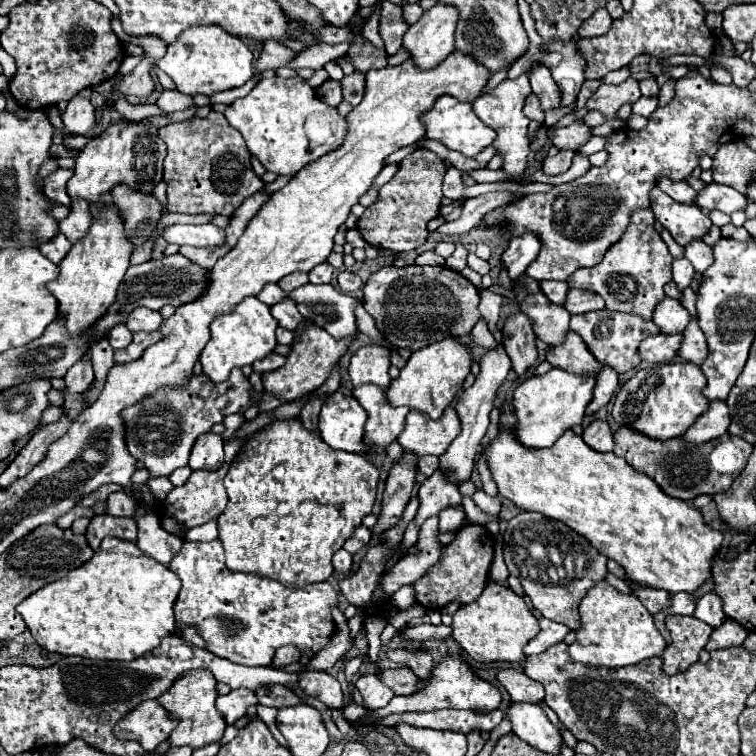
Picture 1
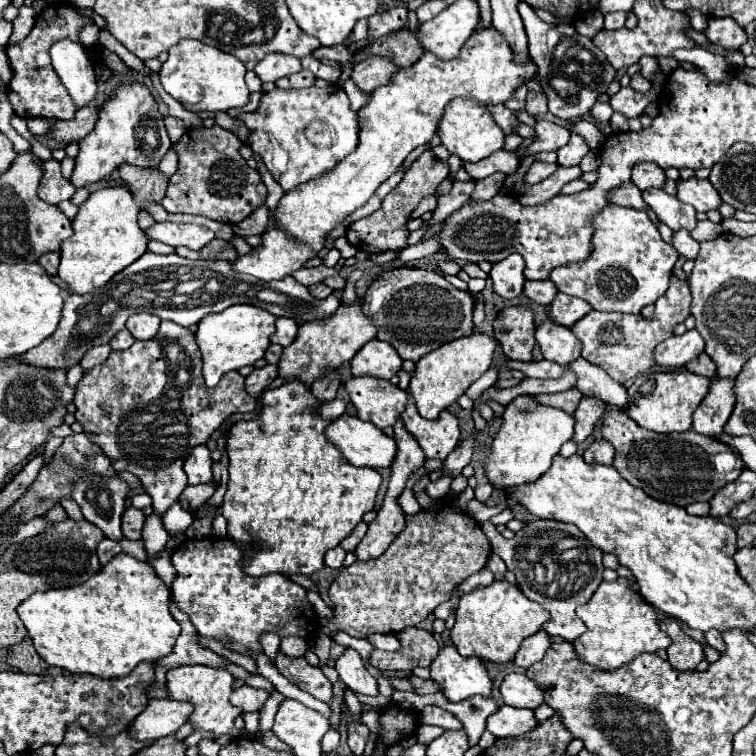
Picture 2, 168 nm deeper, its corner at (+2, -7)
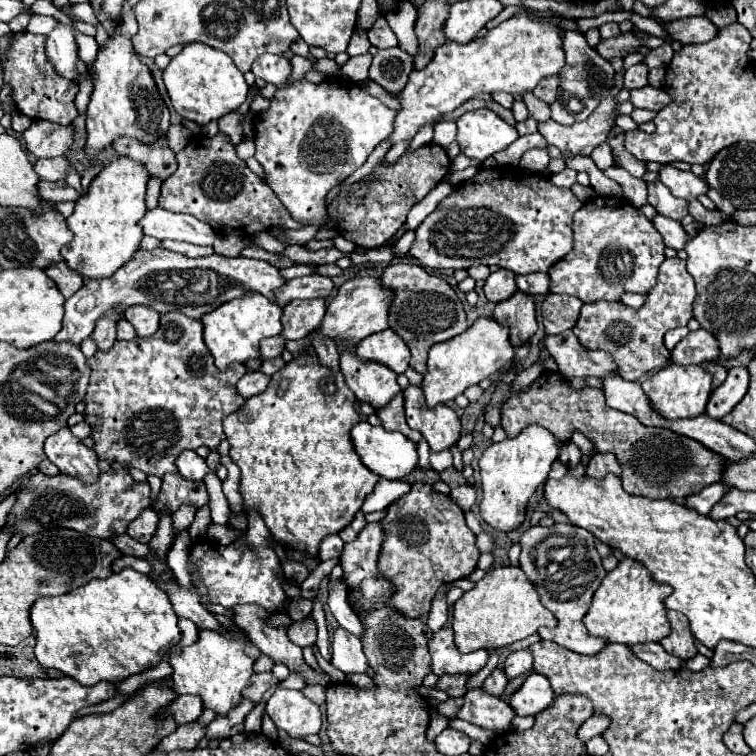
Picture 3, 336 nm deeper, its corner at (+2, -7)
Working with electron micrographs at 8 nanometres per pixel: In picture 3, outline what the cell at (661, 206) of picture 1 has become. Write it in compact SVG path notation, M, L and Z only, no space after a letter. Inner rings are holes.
M649 182L647 184L647 190L649 190L649 204L661 214L661 216L667 216L671 220L677 220L681 222L689 210L687 210L687 202L685 200L679 200L675 198L667 186L663 186L661 182Z

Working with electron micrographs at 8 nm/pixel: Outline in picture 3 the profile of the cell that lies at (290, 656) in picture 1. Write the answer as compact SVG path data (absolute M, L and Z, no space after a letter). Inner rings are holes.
M309 616L307 620L301 620L301 622L295 622L293 626L289 626L287 636L289 636L289 640L291 640L293 644L297 644L297 646L301 646L301 648L315 644L317 628L315 628L313 618Z

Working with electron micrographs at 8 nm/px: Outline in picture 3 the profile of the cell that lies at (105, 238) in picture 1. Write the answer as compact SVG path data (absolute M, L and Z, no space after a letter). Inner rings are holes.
M121 156L97 174L87 194L75 202L75 212L67 218L67 226L73 230L75 238L61 250L61 256L65 258L71 272L77 272L83 278L101 280L109 278L117 268L131 260L143 240L143 228L139 226L139 220L147 212L147 180L149 174L145 172L143 164Z

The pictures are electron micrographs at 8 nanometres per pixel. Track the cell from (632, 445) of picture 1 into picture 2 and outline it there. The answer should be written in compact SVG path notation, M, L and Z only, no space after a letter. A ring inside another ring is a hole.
M605 410L601 436L615 446L617 472L633 486L641 488L655 500L675 506L687 506L691 502L709 502L723 484L729 484L743 472L743 462L727 444L697 434L695 430L671 432L667 436L639 428L627 412Z

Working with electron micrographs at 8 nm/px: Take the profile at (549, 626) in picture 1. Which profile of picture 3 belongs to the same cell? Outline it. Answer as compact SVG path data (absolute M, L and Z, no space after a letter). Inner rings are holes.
M517 650L511 652L505 660L505 676L515 678L521 674L529 674L533 668L533 654L531 650Z

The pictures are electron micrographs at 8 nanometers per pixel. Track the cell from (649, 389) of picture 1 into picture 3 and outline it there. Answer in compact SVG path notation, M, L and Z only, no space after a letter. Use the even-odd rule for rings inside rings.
M669 364L663 370L655 372L641 384L645 396L649 398L653 410L665 420L681 420L695 418L705 412L705 404L711 394L711 374L701 366L677 366Z

